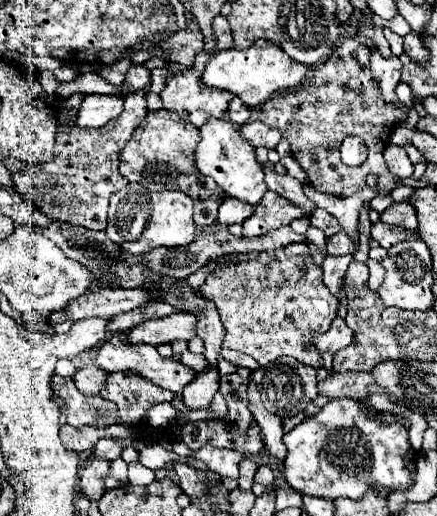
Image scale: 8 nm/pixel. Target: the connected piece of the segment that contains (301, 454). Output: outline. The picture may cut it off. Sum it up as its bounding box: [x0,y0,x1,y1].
[284,399,416,499]

